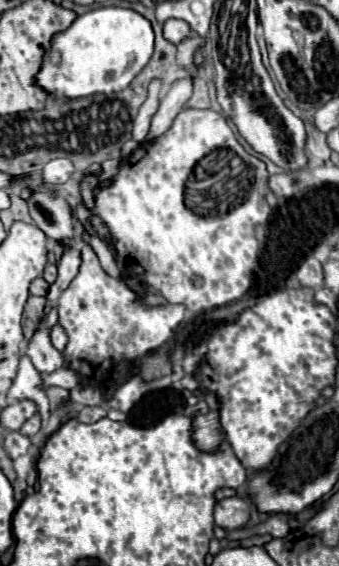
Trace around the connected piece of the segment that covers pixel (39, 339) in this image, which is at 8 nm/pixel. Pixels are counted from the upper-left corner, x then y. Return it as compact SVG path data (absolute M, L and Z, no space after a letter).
M45 319L37 327L37 333L33 333L33 337L27 341L25 353L31 359L31 363L35 365L35 369L41 373L51 373L65 365L63 355L57 349L53 349L53 345L51 345L49 327L45 325Z

